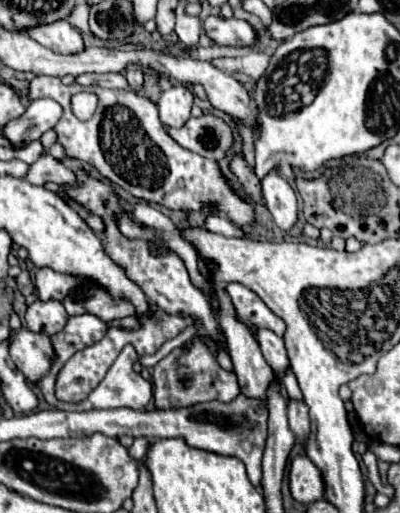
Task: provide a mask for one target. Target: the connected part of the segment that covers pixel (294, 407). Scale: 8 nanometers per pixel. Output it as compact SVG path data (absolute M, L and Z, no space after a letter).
M291 401L287 407L287 417L289 417L289 429L293 435L297 435L297 443L305 447L309 439L309 409L303 403Z

